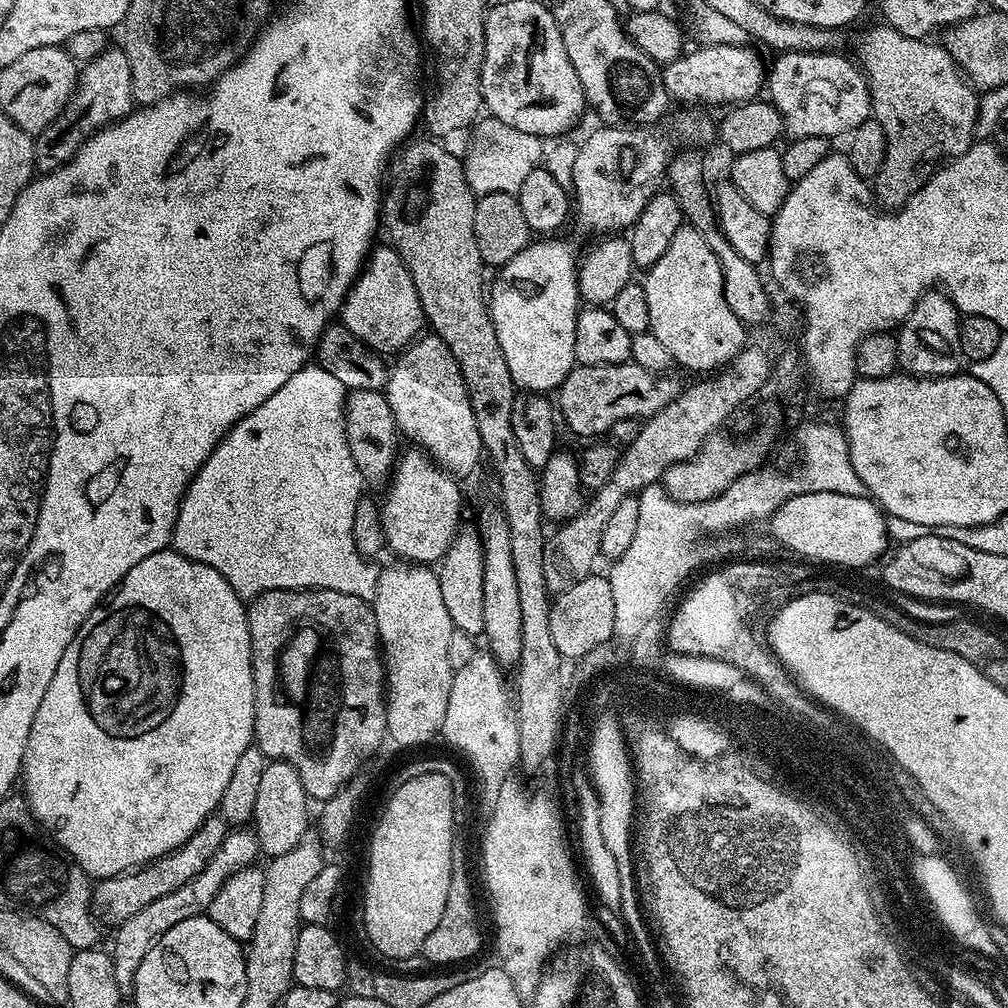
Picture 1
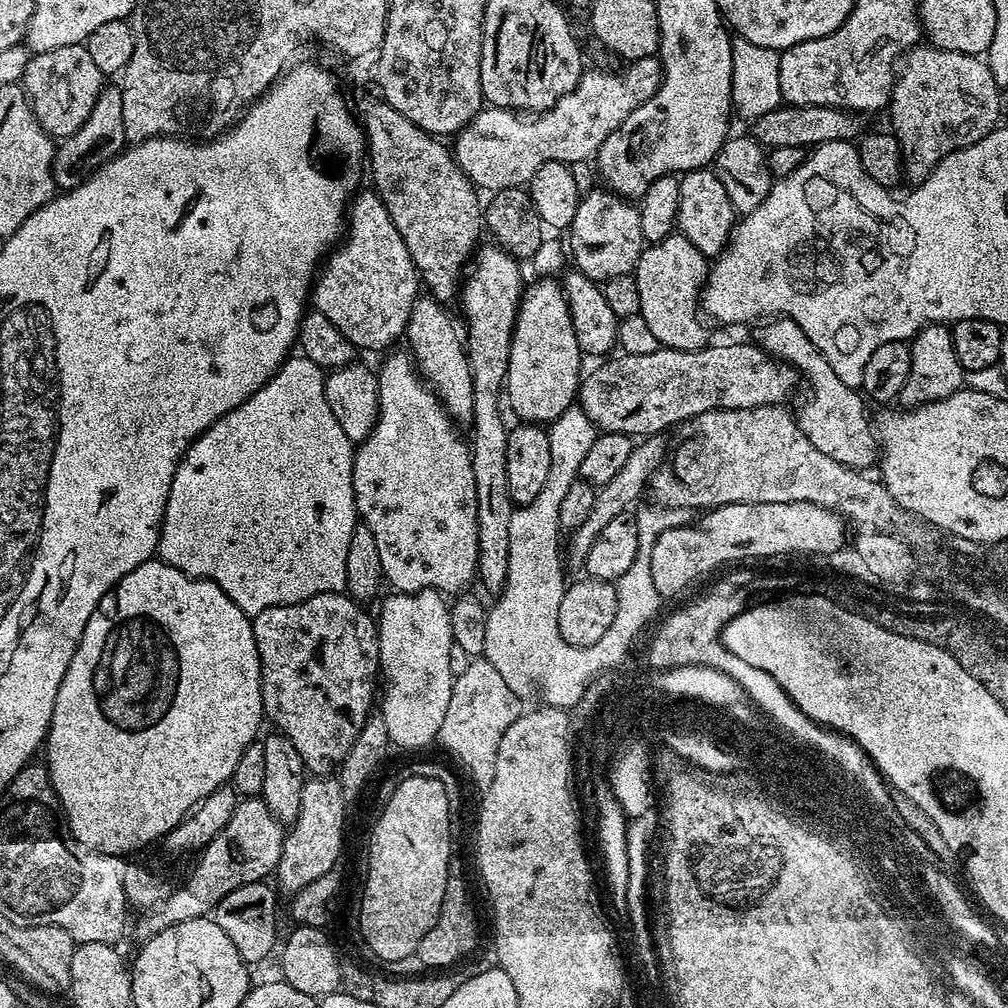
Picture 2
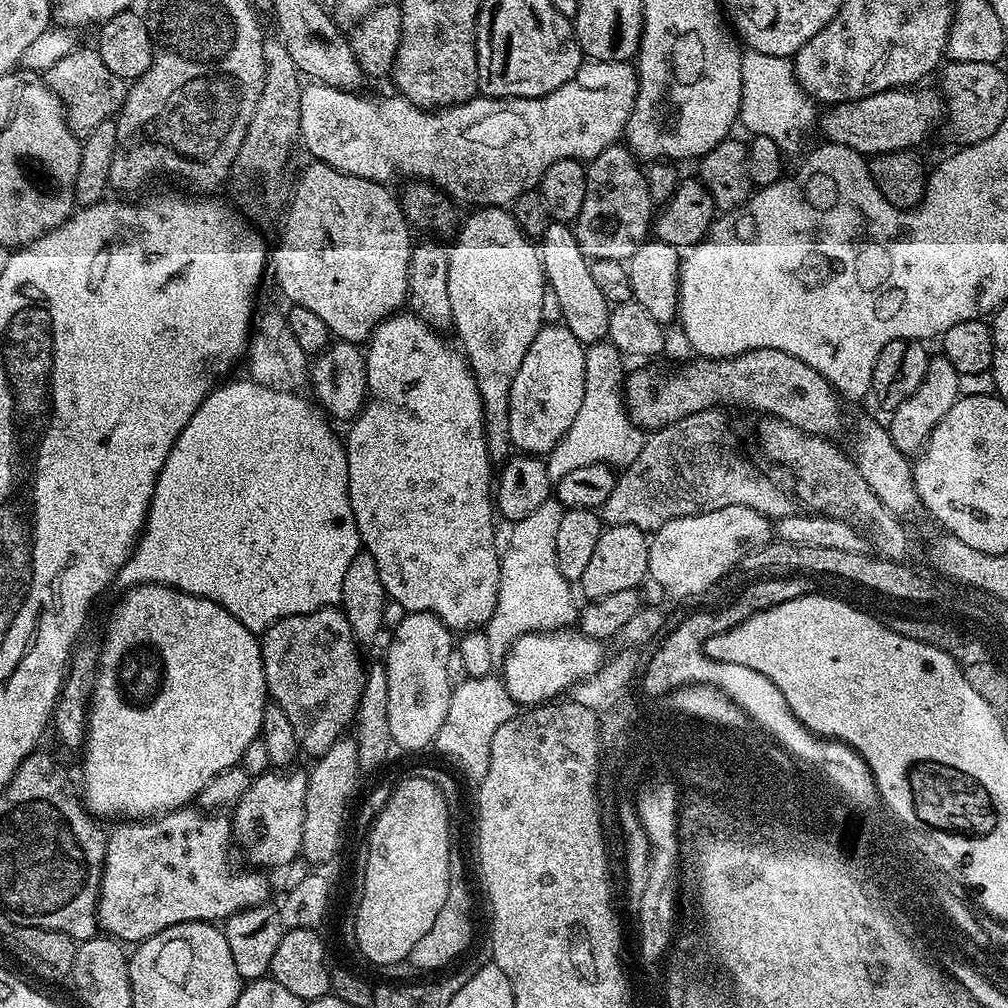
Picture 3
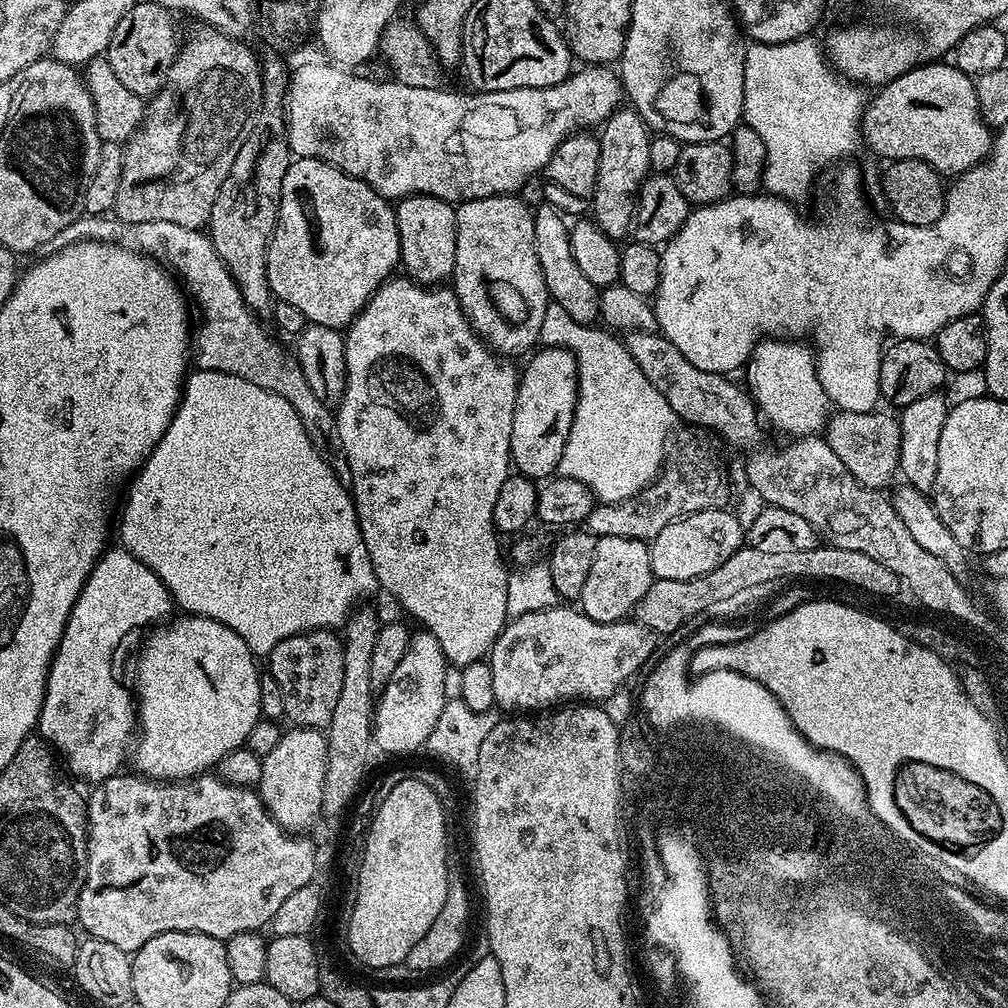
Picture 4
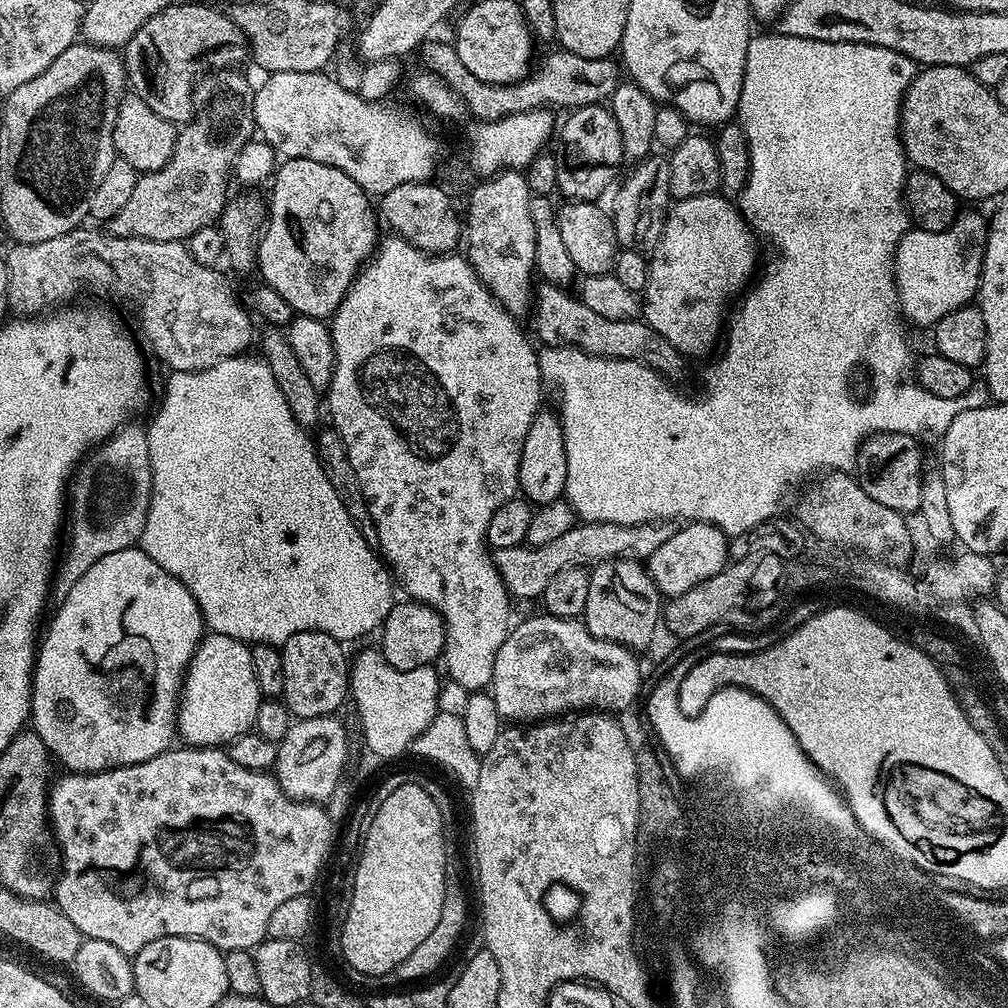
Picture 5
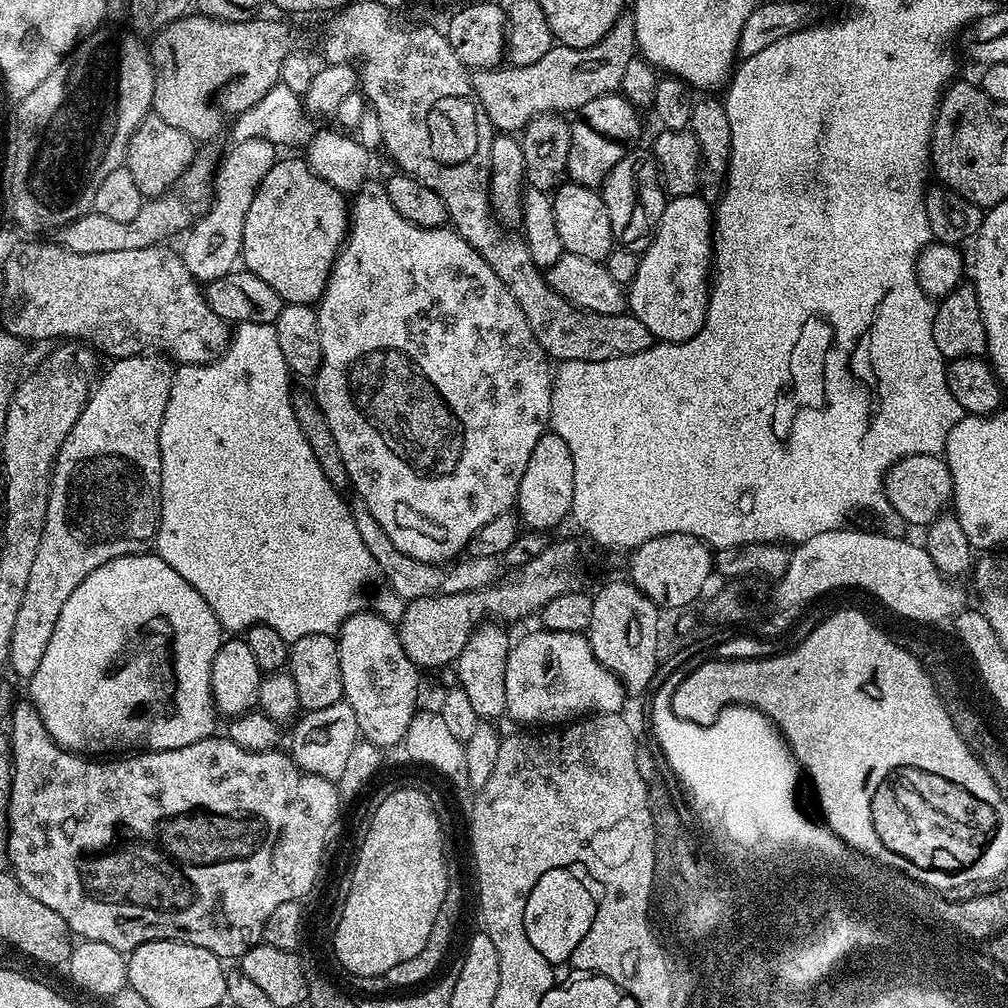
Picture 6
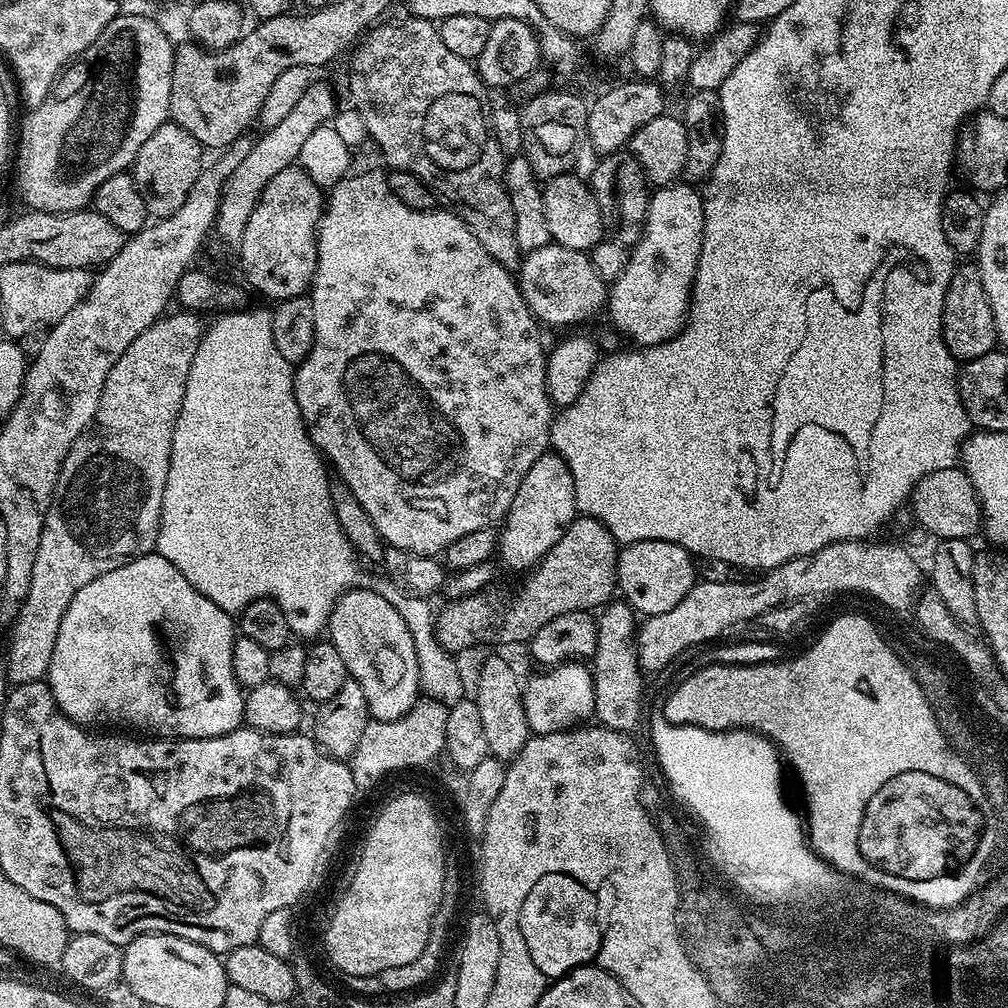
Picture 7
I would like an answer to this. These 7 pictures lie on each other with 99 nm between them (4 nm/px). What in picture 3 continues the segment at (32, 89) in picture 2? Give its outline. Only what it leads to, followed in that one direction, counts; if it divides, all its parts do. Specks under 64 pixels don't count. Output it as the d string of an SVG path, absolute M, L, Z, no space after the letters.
M77 46L64 58L58 58L54 66L43 73L48 89L57 96L64 108L64 117L68 125L77 134L87 134L95 130L109 118L115 117L124 104L125 81L110 74L106 62L102 62L95 47Z

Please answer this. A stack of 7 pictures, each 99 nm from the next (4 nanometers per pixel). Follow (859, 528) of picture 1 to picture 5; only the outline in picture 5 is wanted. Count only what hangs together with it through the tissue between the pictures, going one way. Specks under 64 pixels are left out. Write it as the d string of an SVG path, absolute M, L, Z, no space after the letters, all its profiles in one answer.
M697 520L680 527L684 528L677 527L646 561L648 573L652 575L656 589L668 598L686 594L686 590L698 586L698 582L714 578L714 574L722 571L730 560L728 555L730 538L718 526L708 524L705 520Z

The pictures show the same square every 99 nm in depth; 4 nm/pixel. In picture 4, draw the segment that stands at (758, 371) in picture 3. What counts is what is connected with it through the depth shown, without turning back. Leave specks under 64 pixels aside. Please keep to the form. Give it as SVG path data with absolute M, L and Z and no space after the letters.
M873 410L870 412L837 411L835 415L827 421L826 439L830 450L834 450L834 454L838 454L838 458L842 458L846 470L850 470L850 474L854 474L854 478L859 484L867 488L884 490L884 487L886 487L892 479L897 479L898 476L898 469L900 467L900 422L895 415L887 416L886 413L880 411L881 410Z

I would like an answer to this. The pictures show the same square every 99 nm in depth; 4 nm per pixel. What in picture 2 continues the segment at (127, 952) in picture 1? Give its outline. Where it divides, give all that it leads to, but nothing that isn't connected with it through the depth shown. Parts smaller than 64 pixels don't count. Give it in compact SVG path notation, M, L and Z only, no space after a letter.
M244 798L234 810L234 818L226 822L222 834L218 834L199 853L200 861L181 888L173 887L165 900L147 909L136 924L137 941L149 940L154 934L174 926L178 922L208 916L238 886L253 884L256 880L267 881L280 861L286 835L285 825L274 818L274 814L260 798Z

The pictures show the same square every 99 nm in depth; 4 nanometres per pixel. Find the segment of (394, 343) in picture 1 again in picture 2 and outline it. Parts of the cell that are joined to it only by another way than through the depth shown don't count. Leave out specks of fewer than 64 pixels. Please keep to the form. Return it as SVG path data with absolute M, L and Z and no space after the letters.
M360 190L353 195L346 213L346 228L342 243L315 277L311 303L358 350L391 349L391 344L407 333L410 310L422 288L410 250L406 250L402 234L394 230L394 222L390 222L390 214L375 191Z

